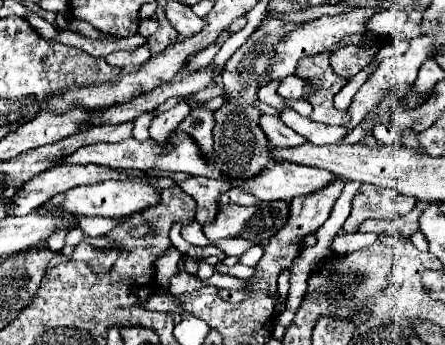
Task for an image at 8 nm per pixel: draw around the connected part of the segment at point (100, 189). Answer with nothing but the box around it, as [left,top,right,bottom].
[41,179,159,217]

